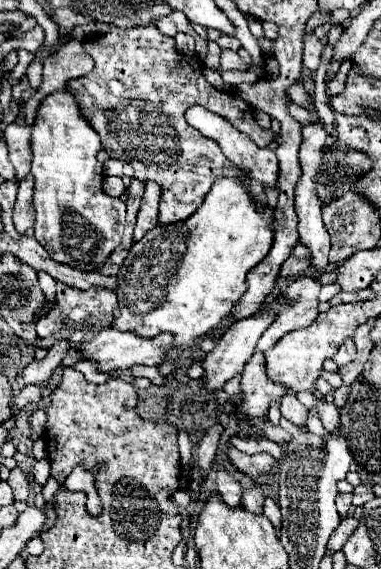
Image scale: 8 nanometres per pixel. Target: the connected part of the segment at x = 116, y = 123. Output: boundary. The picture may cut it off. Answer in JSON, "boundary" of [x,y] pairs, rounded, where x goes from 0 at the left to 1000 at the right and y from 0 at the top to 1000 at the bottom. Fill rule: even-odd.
{"boundary":[[[407,40],[339,51],[286,44],[286,58],[223,72],[223,90],[249,104],[249,121],[176,146],[202,167],[218,202],[255,223],[270,262],[291,276],[344,286],[360,315],[396,315],[423,325],[423,395],[491,385],[528,364],[559,315],[622,308],[622,293],[601,286],[580,258],[491,220],[480,202],[501,185],[554,178],[554,195],[601,209],[617,206],[617,220],[685,258],[727,244],[717,227],[690,227],[669,213],[669,192],[622,163],[570,160],[538,139],[533,107],[517,97],[480,97],[449,86],[459,86],[459,69],[417,58]]]}

